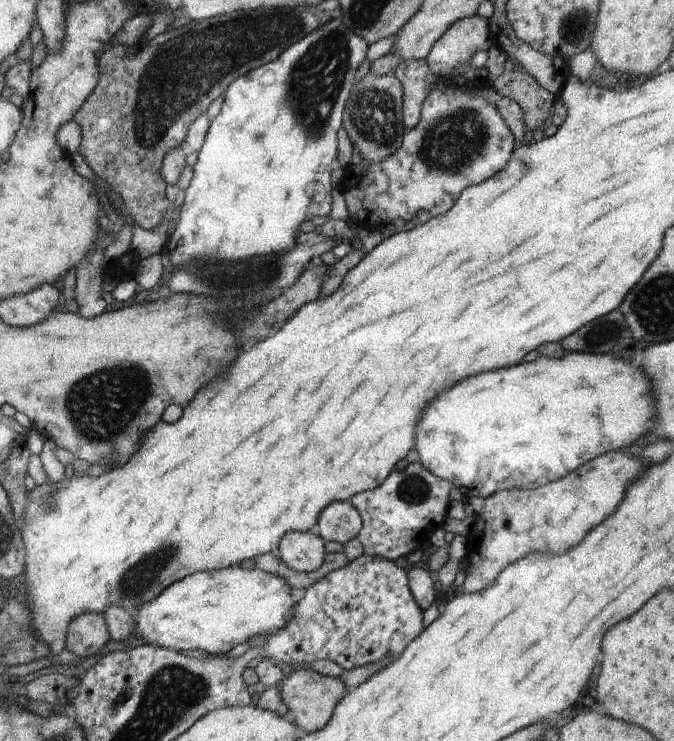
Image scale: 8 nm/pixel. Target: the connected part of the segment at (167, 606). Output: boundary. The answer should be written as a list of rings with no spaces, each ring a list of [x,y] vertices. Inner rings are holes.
[[[240,565],[198,572],[176,581],[152,602],[142,604],[134,614],[134,632],[146,642],[176,652],[204,650],[209,655],[226,655],[250,638],[268,638],[288,626],[296,610],[294,594],[284,578]]]

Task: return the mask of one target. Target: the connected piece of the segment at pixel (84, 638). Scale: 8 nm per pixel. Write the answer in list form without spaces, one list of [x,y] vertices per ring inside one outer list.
[[[84,612],[70,622],[65,648],[78,658],[96,659],[109,640],[110,634],[103,615]]]

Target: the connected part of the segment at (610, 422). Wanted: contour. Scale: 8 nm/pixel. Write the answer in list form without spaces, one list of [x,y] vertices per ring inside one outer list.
[[[570,352],[558,360],[538,356],[538,360],[534,360],[532,364],[526,362],[526,364],[510,366],[506,370],[494,370],[494,372],[470,376],[470,378],[454,384],[452,388],[444,390],[442,394],[438,394],[432,402],[428,402],[428,406],[420,414],[420,422],[416,424],[416,444],[413,449],[418,452],[419,462],[426,470],[430,470],[432,474],[442,480],[451,482],[455,490],[461,489],[468,496],[479,496],[485,499],[495,492],[503,490],[534,489],[554,482],[559,478],[564,478],[572,470],[580,468],[584,462],[590,462],[610,450],[616,452],[620,448],[630,446],[634,440],[638,440],[646,432],[646,422],[654,416],[654,406],[656,406],[656,398],[650,392],[646,374],[630,362],[624,362],[614,356],[592,356],[592,354],[580,354],[580,352]]]

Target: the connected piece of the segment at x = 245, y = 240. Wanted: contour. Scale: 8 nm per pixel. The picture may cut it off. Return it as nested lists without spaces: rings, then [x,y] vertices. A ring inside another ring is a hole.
[[[334,19],[328,24],[324,24],[289,46],[276,60],[258,66],[244,76],[238,76],[230,83],[224,94],[224,102],[220,113],[211,120],[210,128],[205,136],[204,144],[198,151],[198,159],[193,166],[193,177],[189,187],[185,190],[185,198],[181,206],[180,220],[173,235],[168,240],[167,246],[172,264],[176,264],[174,270],[182,268],[186,262],[200,260],[201,258],[216,258],[220,262],[238,262],[248,260],[255,256],[265,254],[278,254],[278,252],[292,252],[296,248],[296,236],[299,227],[303,222],[312,220],[316,216],[328,216],[332,206],[332,189],[330,175],[337,166],[338,140],[336,132],[342,128],[344,108],[348,102],[348,96],[352,92],[356,70],[364,60],[369,44],[359,34],[354,34],[352,30],[346,28],[342,20]]]

